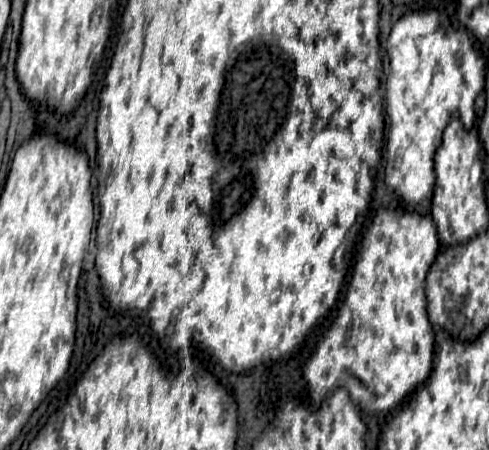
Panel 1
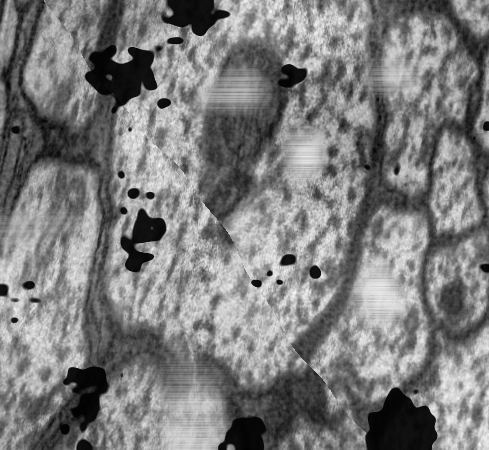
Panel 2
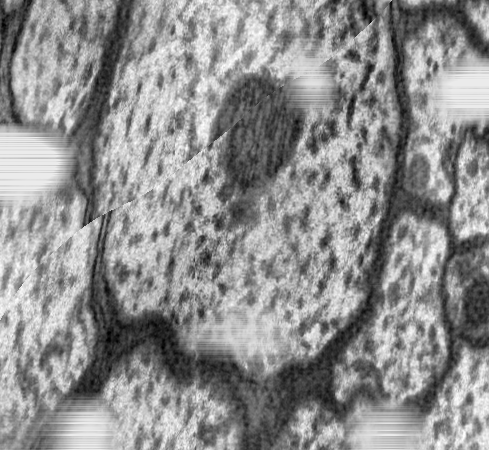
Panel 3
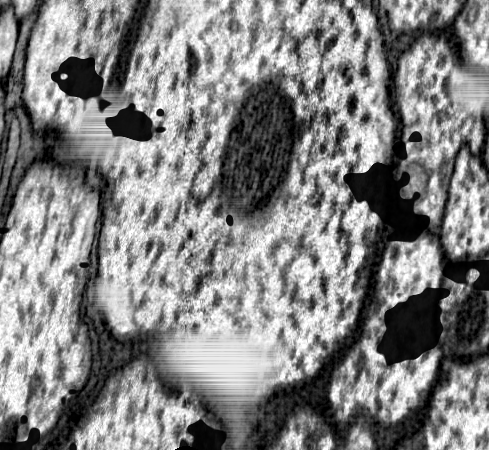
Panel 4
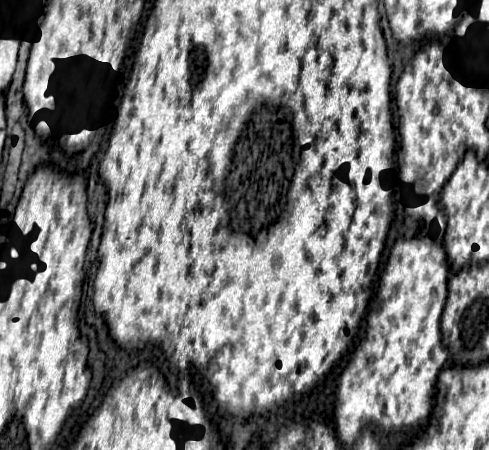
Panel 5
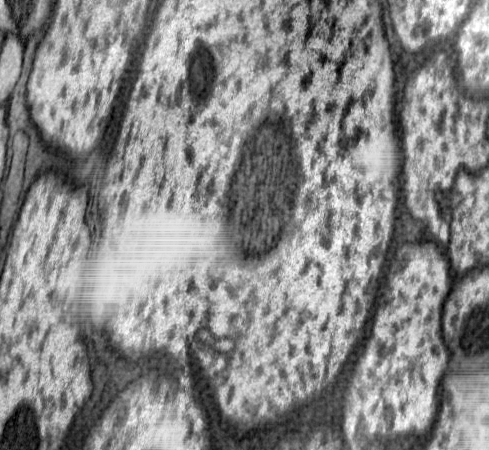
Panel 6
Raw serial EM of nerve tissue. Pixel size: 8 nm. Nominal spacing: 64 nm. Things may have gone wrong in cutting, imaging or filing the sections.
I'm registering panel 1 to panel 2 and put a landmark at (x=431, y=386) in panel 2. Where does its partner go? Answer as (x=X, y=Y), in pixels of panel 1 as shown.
(x=439, y=396)

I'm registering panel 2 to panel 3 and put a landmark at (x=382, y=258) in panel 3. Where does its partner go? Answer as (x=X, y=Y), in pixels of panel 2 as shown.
(x=364, y=258)

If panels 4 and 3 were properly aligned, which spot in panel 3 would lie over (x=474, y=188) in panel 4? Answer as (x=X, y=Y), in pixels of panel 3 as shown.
(x=484, y=178)

